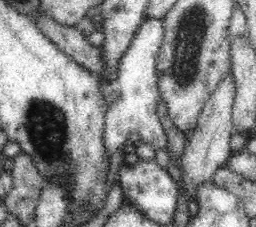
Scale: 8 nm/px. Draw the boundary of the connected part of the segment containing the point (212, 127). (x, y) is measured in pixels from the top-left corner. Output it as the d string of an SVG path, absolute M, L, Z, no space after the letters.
M228 73L218 87L207 97L206 103L201 107L202 111L197 119L196 127L187 136L184 154L180 167L183 170L183 187L189 199L195 199L195 191L204 181L214 178L215 171L227 165L227 159L233 154L230 150L230 138L233 130L231 118L233 101L235 100L236 82L233 73Z

